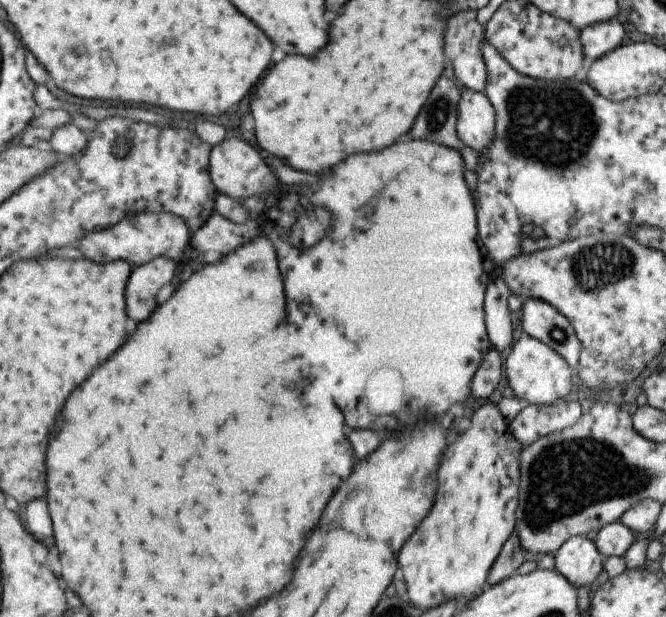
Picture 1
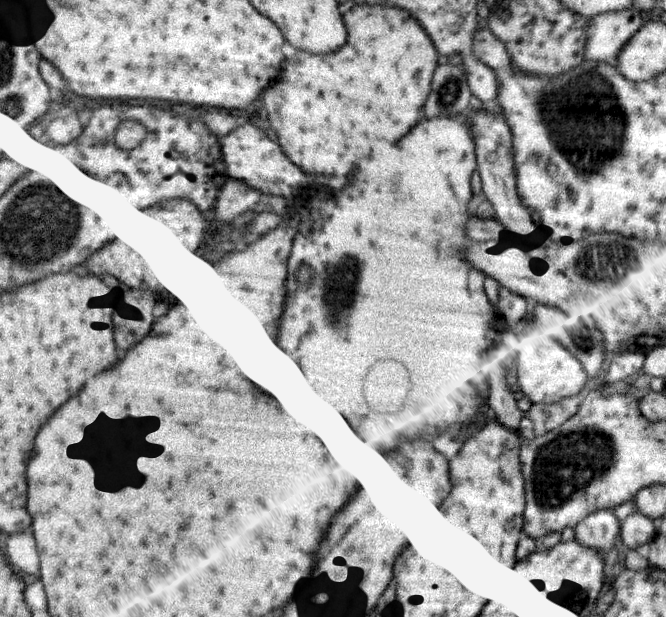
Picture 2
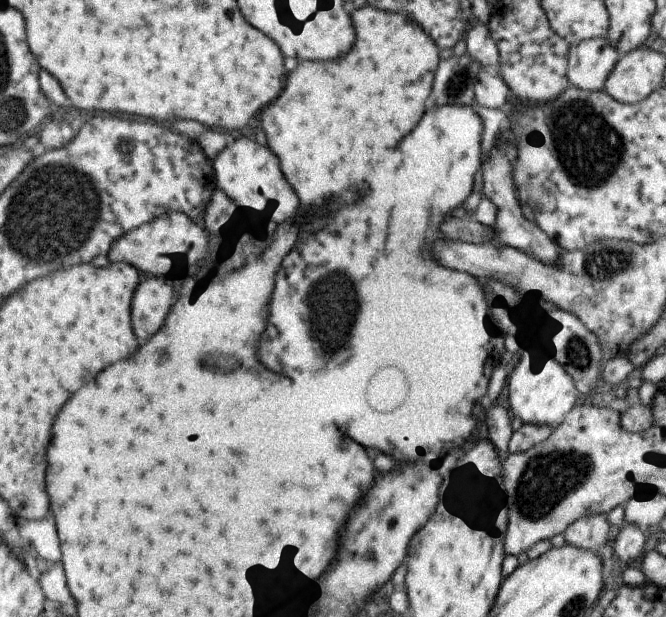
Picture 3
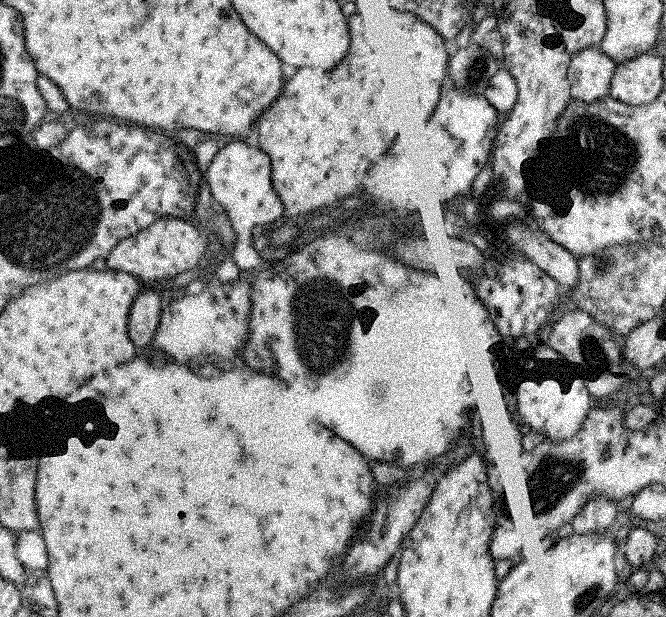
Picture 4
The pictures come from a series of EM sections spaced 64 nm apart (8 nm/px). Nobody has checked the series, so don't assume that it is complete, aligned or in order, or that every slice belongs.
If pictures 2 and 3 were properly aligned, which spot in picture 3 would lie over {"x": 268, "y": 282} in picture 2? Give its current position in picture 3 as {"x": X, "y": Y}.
{"x": 258, "y": 297}

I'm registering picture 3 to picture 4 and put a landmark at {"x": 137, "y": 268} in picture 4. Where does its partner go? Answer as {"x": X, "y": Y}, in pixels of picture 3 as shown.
{"x": 146, "y": 265}

